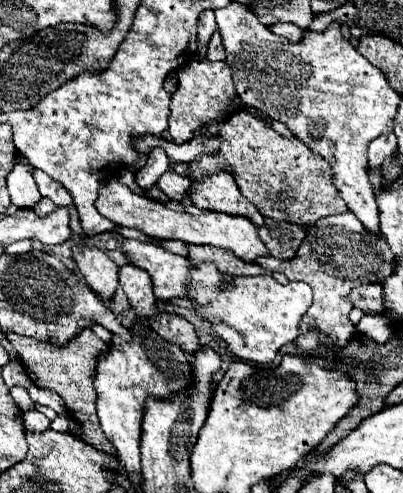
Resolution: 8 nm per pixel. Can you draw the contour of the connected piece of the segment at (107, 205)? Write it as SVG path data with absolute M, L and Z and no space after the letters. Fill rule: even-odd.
M117 178L103 180L99 188L99 196L95 200L95 208L99 210L99 214L109 218L111 222L119 226L127 226L127 228L139 228L145 234L159 238L159 240L183 240L187 244L209 244L209 246L225 248L225 250L231 250L241 260L251 262L251 264L257 262L257 258L269 254L257 234L257 226L249 218L229 216L223 212L207 212L201 216L193 216L187 212L175 212L147 196L139 196L131 192L131 188L121 184Z

